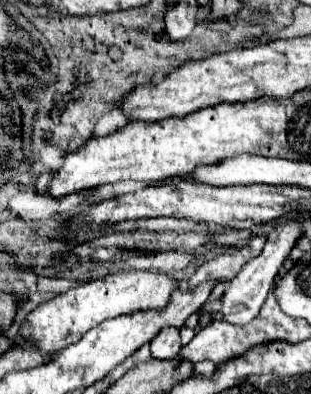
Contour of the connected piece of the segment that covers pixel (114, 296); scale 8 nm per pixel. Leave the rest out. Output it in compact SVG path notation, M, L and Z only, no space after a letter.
M136 269L112 273L102 279L86 281L34 307L20 323L20 335L24 341L28 341L44 355L56 355L64 347L80 341L90 329L100 325L104 319L112 319L118 315L132 315L136 311L164 309L174 289L180 289L180 281L168 273L150 273Z

